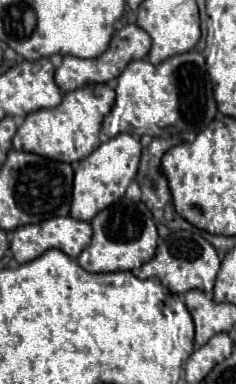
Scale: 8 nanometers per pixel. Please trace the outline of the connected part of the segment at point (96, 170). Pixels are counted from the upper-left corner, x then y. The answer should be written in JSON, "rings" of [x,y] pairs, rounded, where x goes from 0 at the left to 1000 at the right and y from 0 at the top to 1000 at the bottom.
{"rings":[[[504,346],[496,357],[428,372],[377,409],[335,419],[318,440],[318,477],[309,477],[301,565],[343,576],[386,576],[453,534],[479,534],[487,523],[504,523],[530,508],[547,477],[572,466],[589,414],[597,414],[589,362],[547,346]]]}

